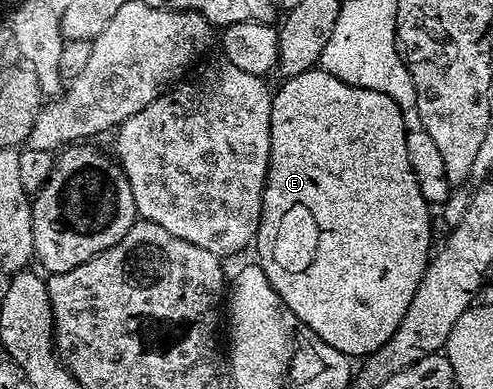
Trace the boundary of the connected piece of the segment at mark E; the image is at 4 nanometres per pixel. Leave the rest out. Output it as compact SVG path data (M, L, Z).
M322 67L306 69L305 72L298 73L295 77L287 77L284 82L284 85L279 90L277 88L274 90L271 99L271 146L269 147L269 163L267 164L267 182L263 188L263 210L259 216L259 232L255 235L253 249L259 252L260 258L258 257L258 260L261 262L271 286L277 291L277 295L281 295L281 299L289 307L289 311L293 311L293 315L297 315L297 319L301 319L301 323L305 323L305 327L312 329L322 341L329 343L329 347L341 351L348 359L356 359L355 357L364 359L377 351L397 331L398 324L401 323L405 313L409 310L410 303L413 302L414 293L418 291L423 273L426 271L429 258L433 253L433 246L431 247L432 210L429 208L427 200L421 195L421 187L417 183L417 175L413 175L413 167L409 167L409 147L407 146L409 130L405 127L405 119L403 118L403 113L397 107L397 103L393 103L387 95L381 95L380 92L369 91L361 87L353 87L349 83L329 75Z

